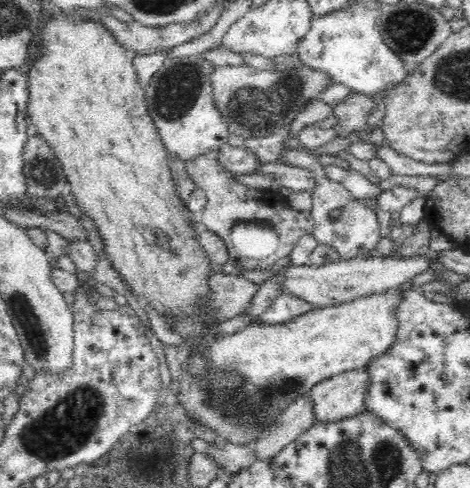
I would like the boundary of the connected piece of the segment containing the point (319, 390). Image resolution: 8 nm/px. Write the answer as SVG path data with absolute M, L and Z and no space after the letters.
M366 367L322 380L309 391L318 422L337 421L364 411L370 386Z

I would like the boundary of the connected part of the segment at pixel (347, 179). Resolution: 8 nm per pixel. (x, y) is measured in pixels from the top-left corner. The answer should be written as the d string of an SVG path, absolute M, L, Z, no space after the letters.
M328 165L324 167L324 174L328 180L341 183L354 197L360 200L376 200L382 193L378 184L364 178L354 169L341 169L340 166Z

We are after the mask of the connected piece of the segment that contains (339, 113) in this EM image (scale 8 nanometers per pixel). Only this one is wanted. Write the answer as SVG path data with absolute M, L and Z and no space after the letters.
M355 93L354 97L348 98L344 105L334 107L332 115L339 120L338 125L335 126L338 136L345 138L365 130L368 132L367 129L370 126L367 124L367 120L375 106L374 98Z

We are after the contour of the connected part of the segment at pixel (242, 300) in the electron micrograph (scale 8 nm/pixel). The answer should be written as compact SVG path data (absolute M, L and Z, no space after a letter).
M222 271L210 276L210 287L214 296L210 298L210 307L214 307L216 317L222 320L238 315L246 315L250 310L252 298L258 294L260 285L243 278L242 275L230 275Z

